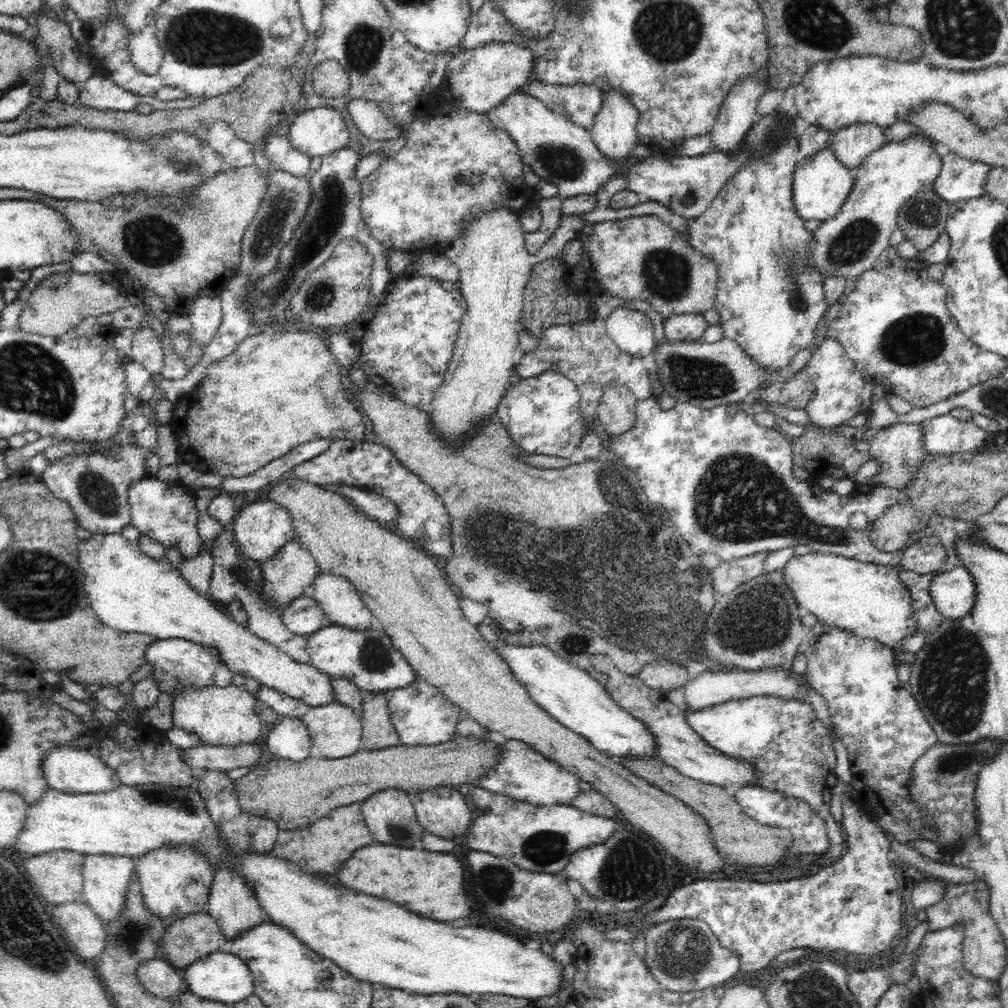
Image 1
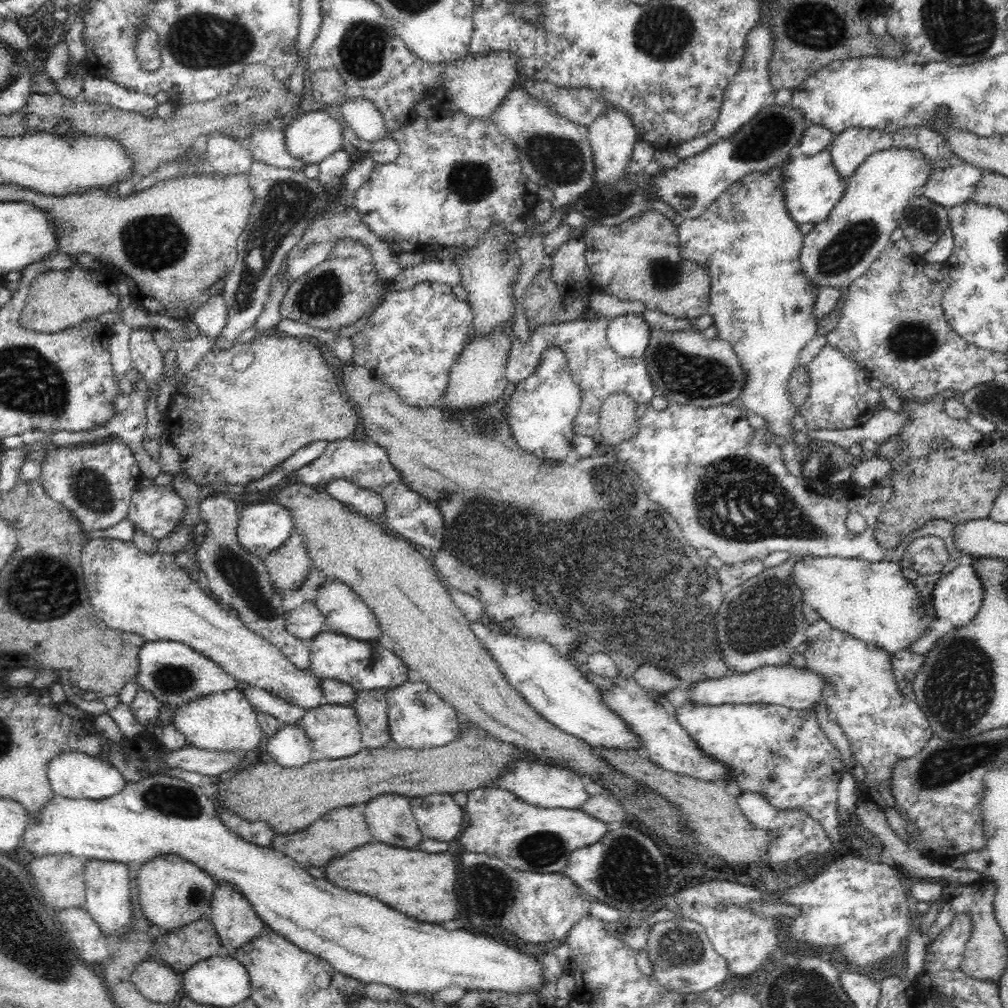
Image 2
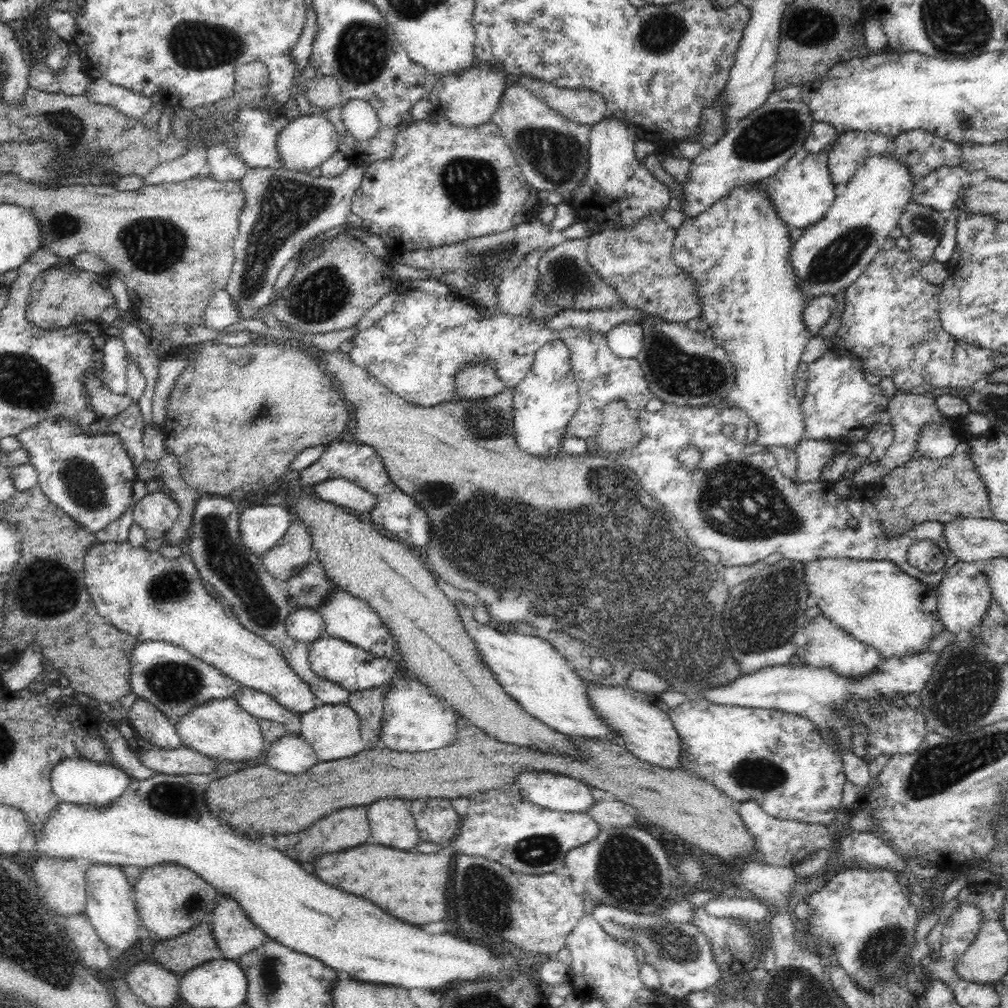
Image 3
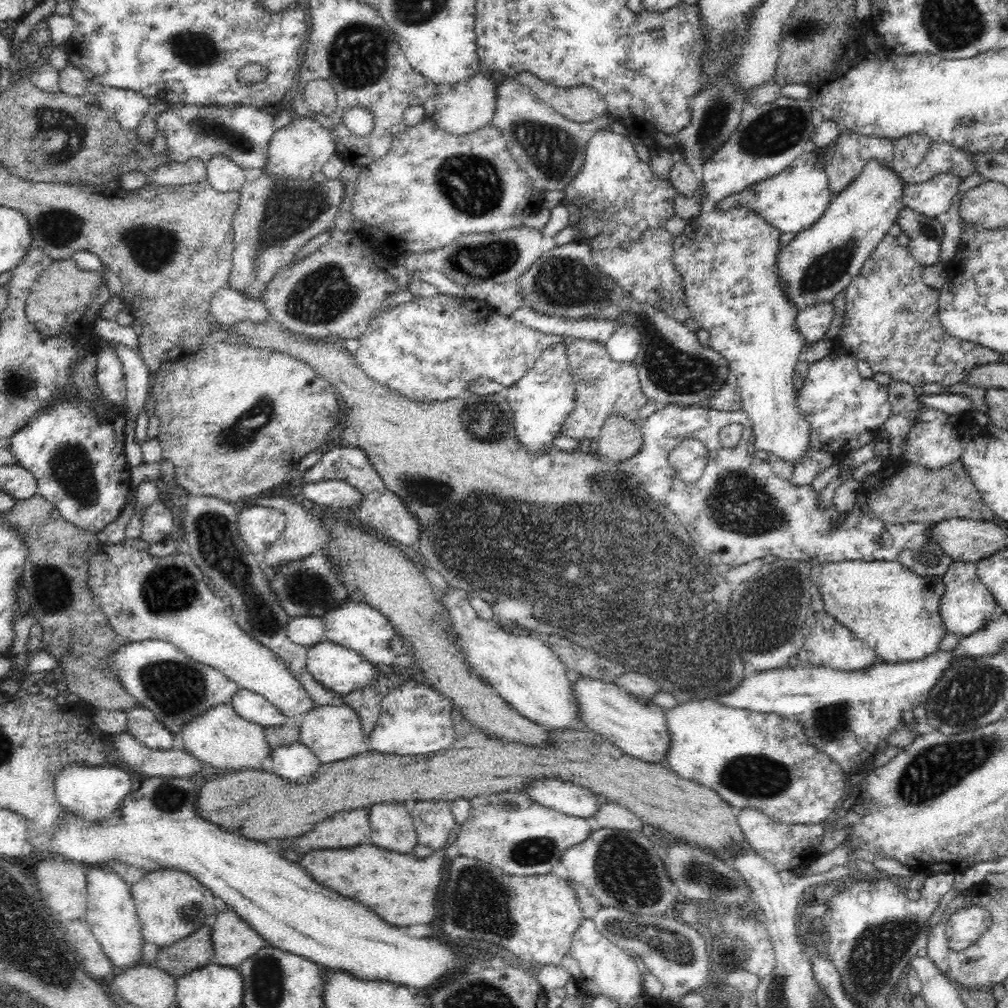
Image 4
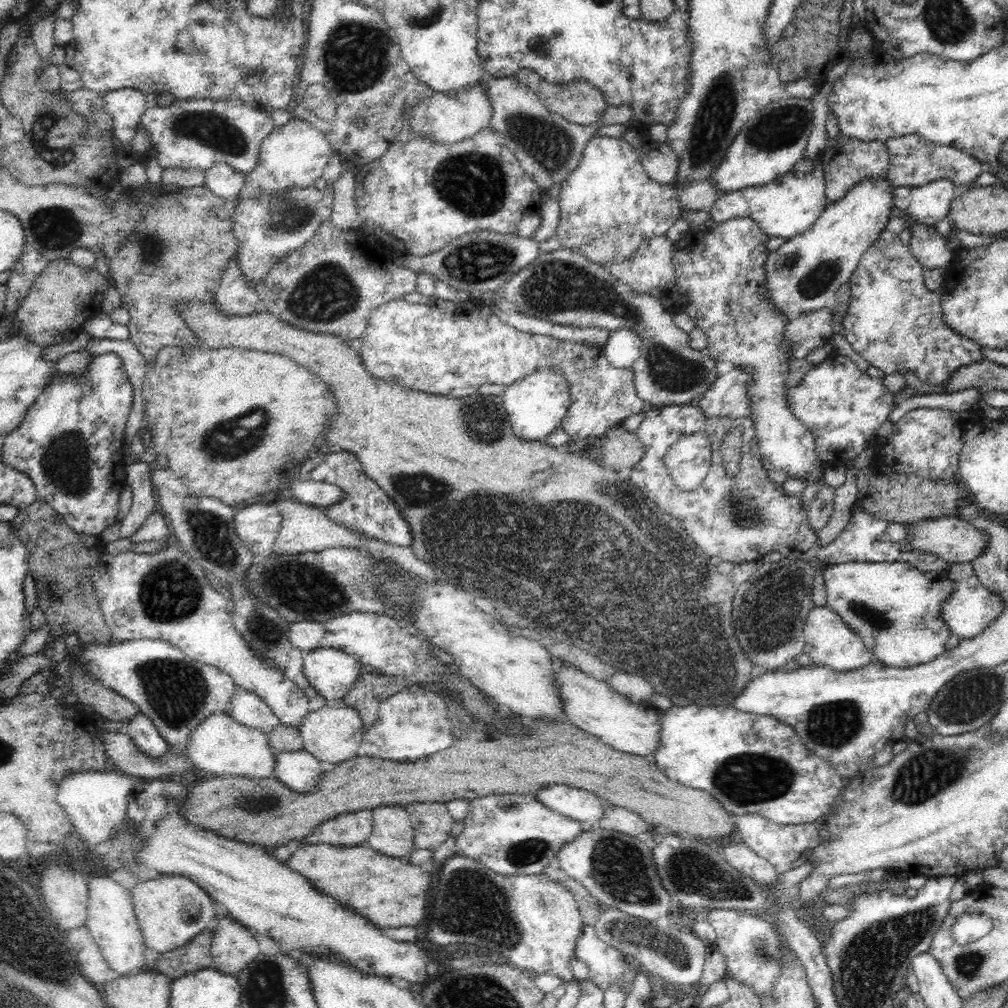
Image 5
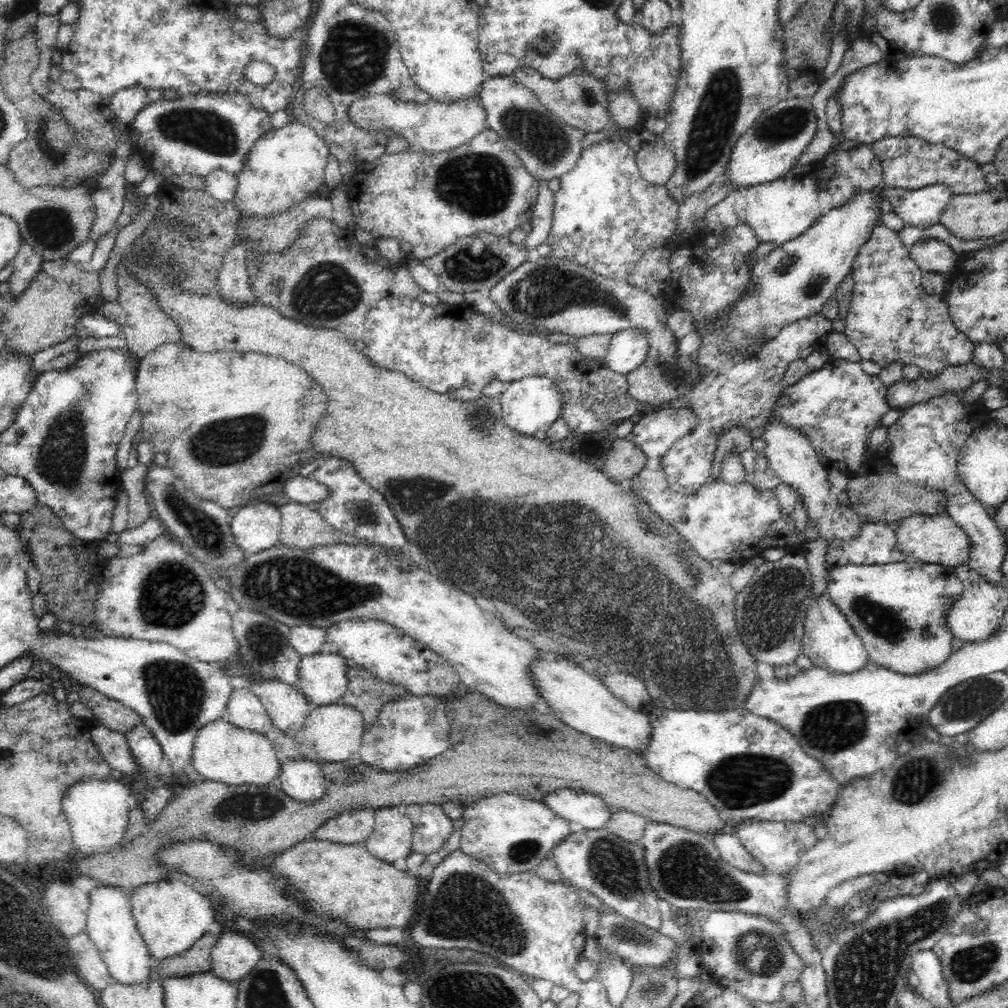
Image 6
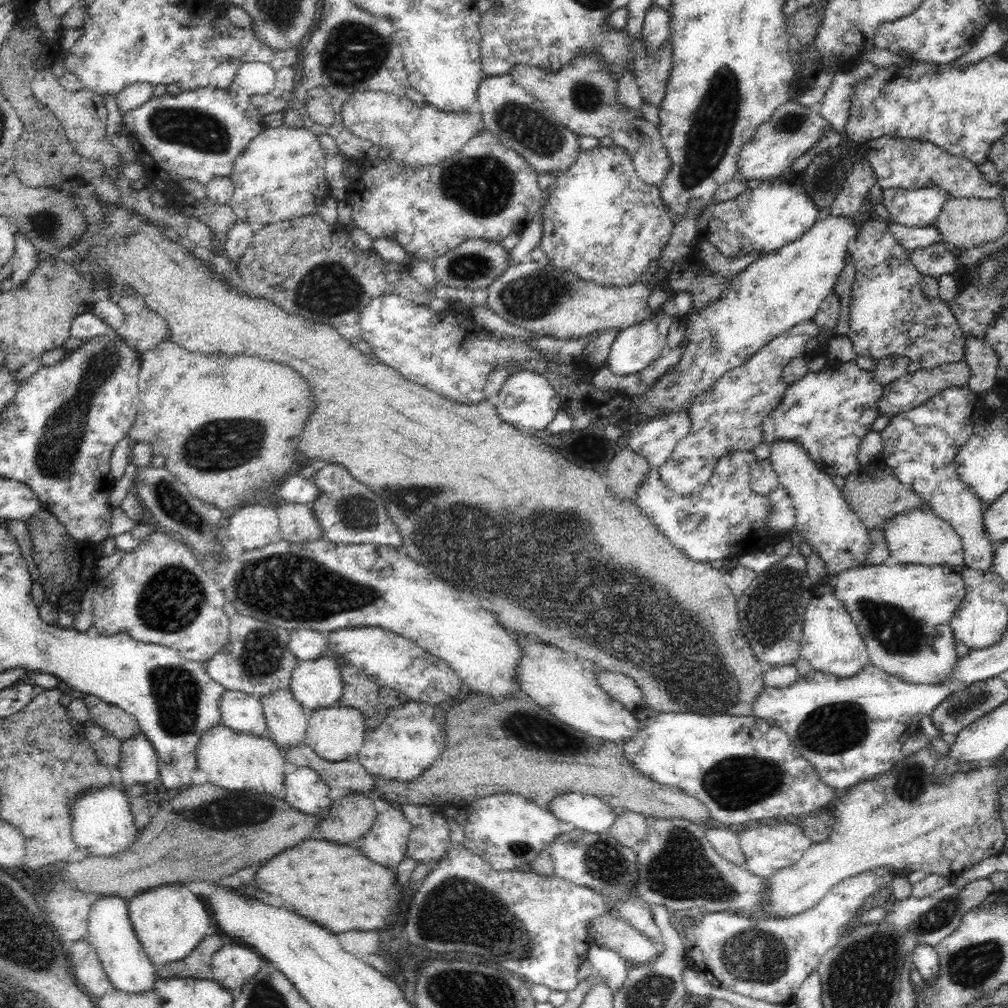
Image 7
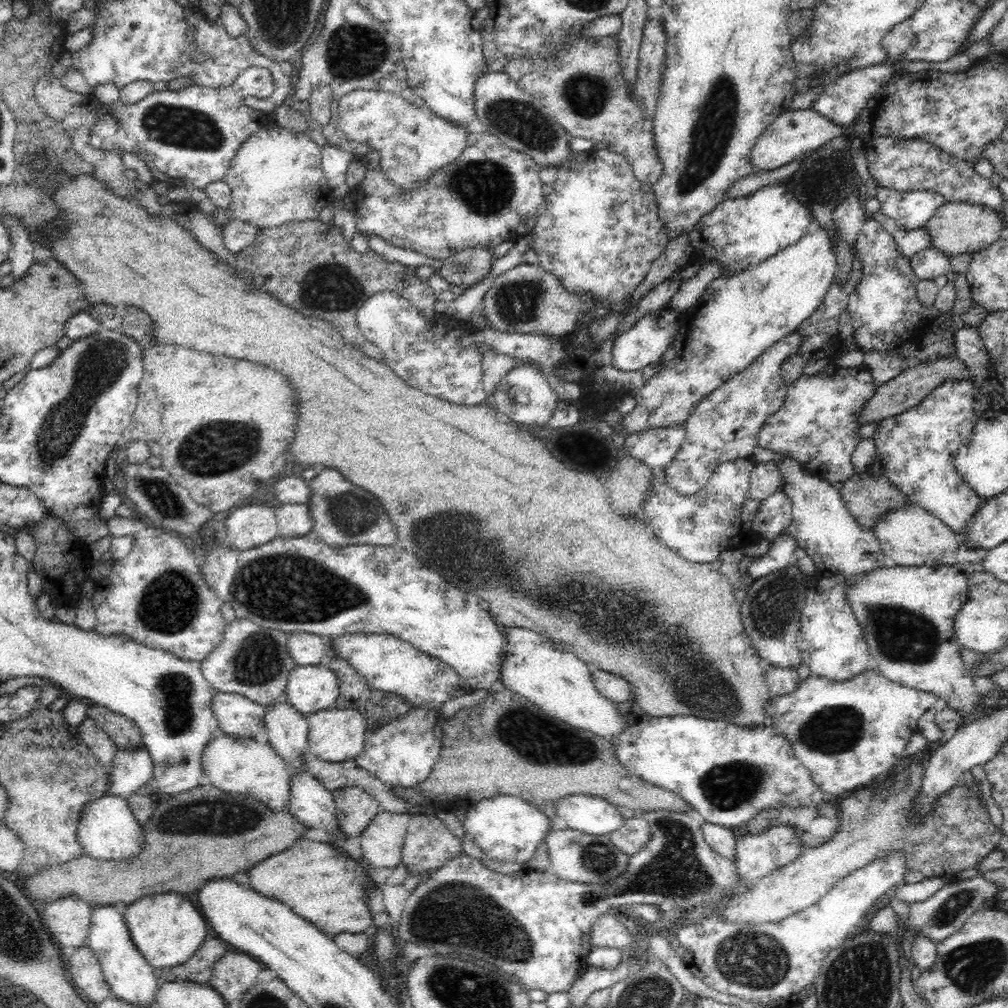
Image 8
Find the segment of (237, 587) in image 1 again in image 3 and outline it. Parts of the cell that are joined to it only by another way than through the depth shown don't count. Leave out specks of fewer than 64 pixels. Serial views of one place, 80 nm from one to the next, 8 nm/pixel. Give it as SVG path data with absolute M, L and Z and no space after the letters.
M200 495L196 499L189 532L188 555L194 561L204 582L208 582L221 594L227 602L227 608L244 628L251 630L280 651L298 678L310 685L310 691L316 697L316 707L346 703L350 691L329 680L318 678L316 673L312 672L309 661L310 643L298 643L288 636L286 619L295 610L295 606L285 589L285 582L267 572L261 556L252 555L245 549L239 533L240 511L236 502L231 498L215 495Z

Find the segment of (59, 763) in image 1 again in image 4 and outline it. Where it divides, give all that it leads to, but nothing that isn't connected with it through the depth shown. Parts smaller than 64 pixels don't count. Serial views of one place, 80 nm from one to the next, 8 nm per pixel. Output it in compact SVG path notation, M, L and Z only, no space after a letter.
M68 764L54 778L55 795L65 812L71 812L88 822L100 822L102 818L108 818L120 810L125 796L132 790L134 779L130 771L119 765L101 767Z

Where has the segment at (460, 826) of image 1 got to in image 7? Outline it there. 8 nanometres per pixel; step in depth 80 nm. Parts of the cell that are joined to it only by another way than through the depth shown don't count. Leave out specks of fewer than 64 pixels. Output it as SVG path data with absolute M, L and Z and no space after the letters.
M401 805L399 807L411 824L405 856L413 858L417 864L432 860L438 863L442 860L452 845L450 827L442 813L436 812L427 805Z

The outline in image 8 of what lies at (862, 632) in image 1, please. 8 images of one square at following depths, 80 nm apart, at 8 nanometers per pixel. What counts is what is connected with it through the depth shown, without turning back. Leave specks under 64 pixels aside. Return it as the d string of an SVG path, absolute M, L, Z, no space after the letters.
M936 565L936 566L894 566L890 568L882 567L872 570L872 572L864 572L864 574L858 574L854 578L848 578L846 580L846 599L848 604L852 607L852 613L856 615L856 619L863 628L864 640L867 642L869 653L872 656L872 661L877 665L877 671L888 680L896 682L900 686L904 686L910 689L916 689L918 691L934 693L937 698L940 698L941 705L947 704L951 708L955 708L959 714L970 718L970 720L978 720L980 717L987 714L987 711L978 712L978 702L980 702L980 692L974 686L974 680L966 673L967 664L962 661L960 655L961 646L956 638L956 631L954 630L954 620L956 614L960 610L964 602L968 602L968 576L958 570L956 566L950 565Z

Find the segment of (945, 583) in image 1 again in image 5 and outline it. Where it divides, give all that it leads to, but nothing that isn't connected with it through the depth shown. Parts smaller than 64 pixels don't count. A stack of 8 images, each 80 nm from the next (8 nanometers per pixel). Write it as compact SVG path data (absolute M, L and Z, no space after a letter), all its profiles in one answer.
M949 563L947 575L954 582L954 592L942 604L942 618L946 626L960 639L968 640L984 632L996 617L1004 610L1005 604L1000 595L996 595L984 583L980 582L973 564Z

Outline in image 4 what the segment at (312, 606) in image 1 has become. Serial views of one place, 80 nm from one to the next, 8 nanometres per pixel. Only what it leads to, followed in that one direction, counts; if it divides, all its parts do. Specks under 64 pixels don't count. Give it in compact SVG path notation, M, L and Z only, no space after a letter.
M311 614L292 616L287 626L287 637L300 646L311 647L321 642L325 631L322 618Z

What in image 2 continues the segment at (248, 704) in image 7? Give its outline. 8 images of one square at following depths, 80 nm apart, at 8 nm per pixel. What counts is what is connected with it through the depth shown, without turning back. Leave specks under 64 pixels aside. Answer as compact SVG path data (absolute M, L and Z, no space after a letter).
M250 686L242 690L246 700L260 712L266 712L270 716L281 720L282 722L296 722L300 720L306 710L296 706L291 702L286 702L283 698L278 698L276 695L270 692L257 688L256 686Z

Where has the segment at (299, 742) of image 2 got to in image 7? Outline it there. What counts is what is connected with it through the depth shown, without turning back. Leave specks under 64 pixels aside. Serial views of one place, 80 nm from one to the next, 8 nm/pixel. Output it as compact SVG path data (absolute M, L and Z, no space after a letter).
M298 767L284 776L284 799L304 814L318 814L331 808L330 787L311 768Z

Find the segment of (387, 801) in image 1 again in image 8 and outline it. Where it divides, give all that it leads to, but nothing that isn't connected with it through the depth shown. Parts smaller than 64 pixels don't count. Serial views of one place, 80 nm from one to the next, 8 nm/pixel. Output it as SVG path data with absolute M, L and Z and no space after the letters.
M381 811L360 835L363 860L376 868L394 868L401 863L401 850L409 825L408 814Z

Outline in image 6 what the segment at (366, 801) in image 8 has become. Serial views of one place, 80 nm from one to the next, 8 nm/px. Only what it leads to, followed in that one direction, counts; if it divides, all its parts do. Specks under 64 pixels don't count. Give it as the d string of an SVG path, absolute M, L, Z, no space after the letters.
M360 807L329 818L314 831L311 838L341 845L363 845L372 834L374 826L375 809Z

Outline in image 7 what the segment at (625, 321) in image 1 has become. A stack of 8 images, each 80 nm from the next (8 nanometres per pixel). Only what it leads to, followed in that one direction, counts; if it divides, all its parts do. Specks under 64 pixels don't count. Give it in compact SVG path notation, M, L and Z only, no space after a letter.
M662 310L656 316L622 329L612 343L606 366L617 375L626 376L644 369L667 350L666 331L674 316Z

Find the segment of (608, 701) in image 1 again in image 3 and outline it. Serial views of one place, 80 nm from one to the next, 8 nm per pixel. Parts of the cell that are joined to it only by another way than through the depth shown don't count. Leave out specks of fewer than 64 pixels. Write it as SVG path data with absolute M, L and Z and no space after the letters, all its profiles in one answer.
M460 601L454 603L468 636L476 643L479 657L502 685L504 693L509 694L525 712L552 730L569 737L604 737L616 740L613 728L590 708L586 693L586 686L590 682L582 680L550 643L537 636L502 633L492 623L480 624L474 619L472 607Z

